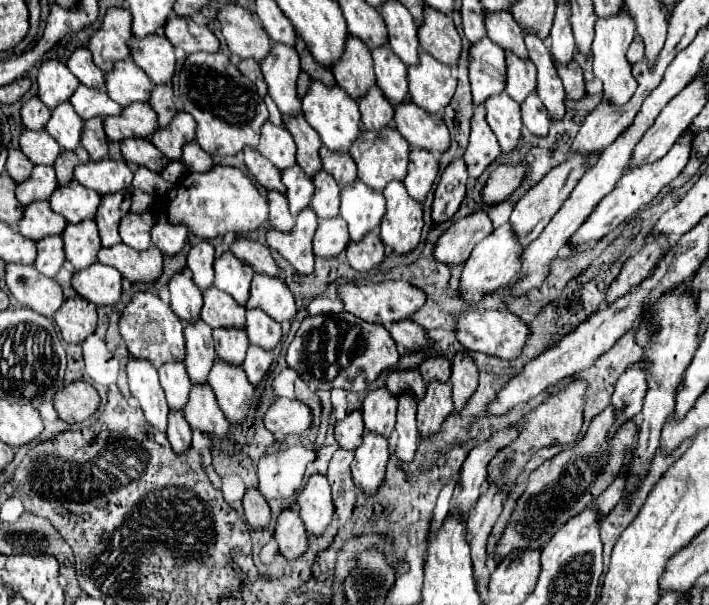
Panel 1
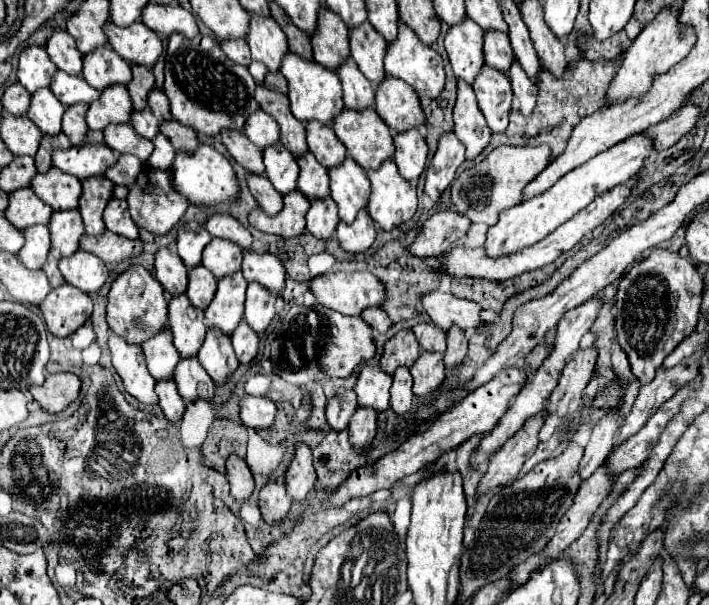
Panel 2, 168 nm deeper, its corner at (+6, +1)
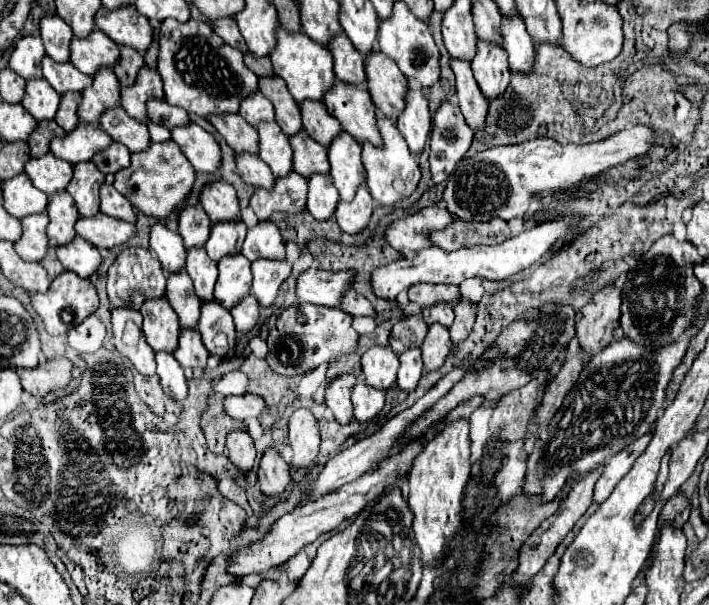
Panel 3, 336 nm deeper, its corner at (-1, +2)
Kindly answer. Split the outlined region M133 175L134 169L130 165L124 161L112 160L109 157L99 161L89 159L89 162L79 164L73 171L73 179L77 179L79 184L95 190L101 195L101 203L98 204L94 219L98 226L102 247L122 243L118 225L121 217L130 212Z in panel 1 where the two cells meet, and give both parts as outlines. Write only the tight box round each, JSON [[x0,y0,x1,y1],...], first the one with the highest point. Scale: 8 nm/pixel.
[[73,157,134,195],[94,188,132,247]]

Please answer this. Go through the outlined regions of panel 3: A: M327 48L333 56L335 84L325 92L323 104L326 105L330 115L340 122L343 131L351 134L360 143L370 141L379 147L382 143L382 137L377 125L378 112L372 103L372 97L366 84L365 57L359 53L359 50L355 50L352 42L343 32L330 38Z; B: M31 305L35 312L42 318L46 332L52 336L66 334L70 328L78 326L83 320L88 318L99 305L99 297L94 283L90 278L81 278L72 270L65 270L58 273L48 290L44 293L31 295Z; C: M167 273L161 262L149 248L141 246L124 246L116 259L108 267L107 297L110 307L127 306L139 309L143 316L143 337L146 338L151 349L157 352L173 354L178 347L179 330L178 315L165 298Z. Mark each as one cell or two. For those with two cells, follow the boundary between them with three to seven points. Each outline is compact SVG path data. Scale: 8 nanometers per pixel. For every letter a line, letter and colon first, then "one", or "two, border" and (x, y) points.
A: two, border (335, 80), (340, 79), (347, 83), (365, 83)
B: one
C: two, border (164, 296), (148, 297), (139, 306), (139, 309)

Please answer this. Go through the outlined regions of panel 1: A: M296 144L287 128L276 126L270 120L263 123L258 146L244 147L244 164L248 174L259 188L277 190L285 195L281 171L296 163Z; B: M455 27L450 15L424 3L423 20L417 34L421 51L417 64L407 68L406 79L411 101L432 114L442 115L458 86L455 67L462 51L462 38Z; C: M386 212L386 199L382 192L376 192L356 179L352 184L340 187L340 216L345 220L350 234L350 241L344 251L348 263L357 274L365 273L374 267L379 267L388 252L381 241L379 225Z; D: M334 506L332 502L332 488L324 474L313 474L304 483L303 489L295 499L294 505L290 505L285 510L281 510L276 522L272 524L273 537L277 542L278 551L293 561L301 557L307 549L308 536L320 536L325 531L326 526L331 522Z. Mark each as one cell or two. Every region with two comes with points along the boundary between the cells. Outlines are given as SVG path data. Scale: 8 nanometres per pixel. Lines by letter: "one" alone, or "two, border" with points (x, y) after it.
A: two, border (255, 149), (268, 159), (279, 171)
B: two, border (421, 50), (430, 53), (454, 68)
C: two, border (378, 231), (371, 230), (356, 241), (350, 241)
D: two, border (294, 505), (305, 531), (309, 535)

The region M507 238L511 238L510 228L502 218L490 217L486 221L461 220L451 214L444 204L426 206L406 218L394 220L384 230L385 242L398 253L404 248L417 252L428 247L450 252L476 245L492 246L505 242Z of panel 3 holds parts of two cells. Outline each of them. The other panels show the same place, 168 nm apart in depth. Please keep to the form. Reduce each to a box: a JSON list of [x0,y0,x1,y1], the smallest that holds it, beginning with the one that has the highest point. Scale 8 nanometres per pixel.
[[384,204,456,251],[430,217,510,251]]

